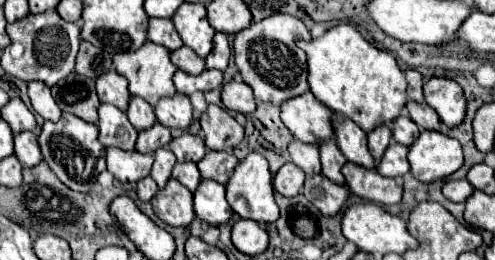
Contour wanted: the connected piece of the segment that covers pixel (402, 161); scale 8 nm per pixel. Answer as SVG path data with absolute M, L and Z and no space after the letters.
M392 141L388 151L384 153L380 165L378 165L378 173L384 177L402 177L410 171L410 163L408 163L408 147Z

